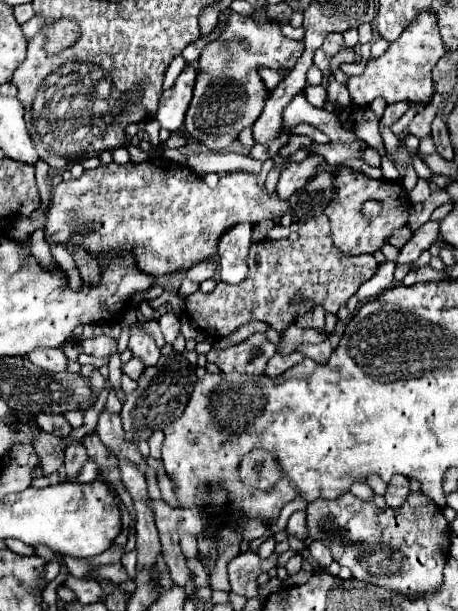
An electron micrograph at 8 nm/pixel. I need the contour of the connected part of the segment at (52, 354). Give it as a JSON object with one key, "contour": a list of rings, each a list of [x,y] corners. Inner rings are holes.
{"contour":[[[37,347],[37,351],[31,351],[27,355],[27,359],[47,371],[65,371],[65,365],[67,365],[67,357],[63,355],[61,347],[55,347],[55,349],[43,349],[43,347]]]}

